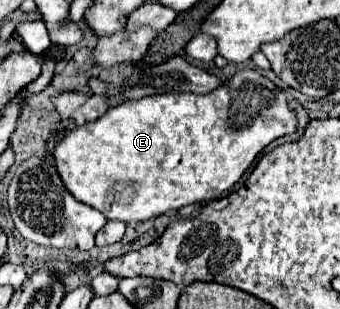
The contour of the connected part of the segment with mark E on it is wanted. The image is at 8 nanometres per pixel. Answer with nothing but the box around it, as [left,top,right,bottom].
[56,70,298,222]

